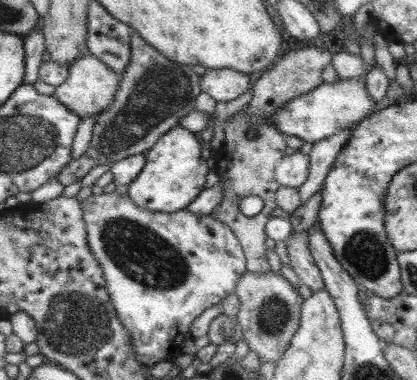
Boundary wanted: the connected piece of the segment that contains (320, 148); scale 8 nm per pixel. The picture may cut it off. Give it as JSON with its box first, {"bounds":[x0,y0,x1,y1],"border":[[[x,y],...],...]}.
{"bounds":[298,129,351,205],"border":[[[351,129],[335,133],[327,139],[317,141],[317,143],[312,143],[313,147],[309,153],[309,175],[307,180],[298,187],[301,205],[321,190],[327,172],[333,166],[337,153],[339,153],[349,136],[351,136]]]}

